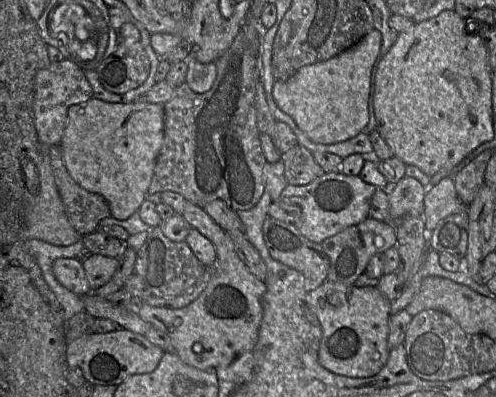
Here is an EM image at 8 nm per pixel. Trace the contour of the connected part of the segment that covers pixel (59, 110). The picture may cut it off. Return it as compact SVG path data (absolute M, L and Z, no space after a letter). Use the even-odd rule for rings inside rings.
M63 59L36 73L33 96L33 117L37 136L44 146L60 145L67 124L68 109L93 97L93 90L84 70L74 62Z

